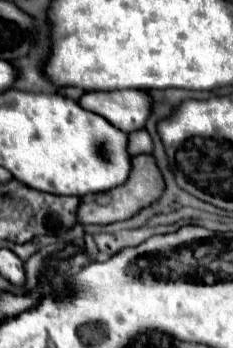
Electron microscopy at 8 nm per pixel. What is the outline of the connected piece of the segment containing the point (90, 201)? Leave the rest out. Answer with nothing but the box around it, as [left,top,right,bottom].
[77,154,163,224]

